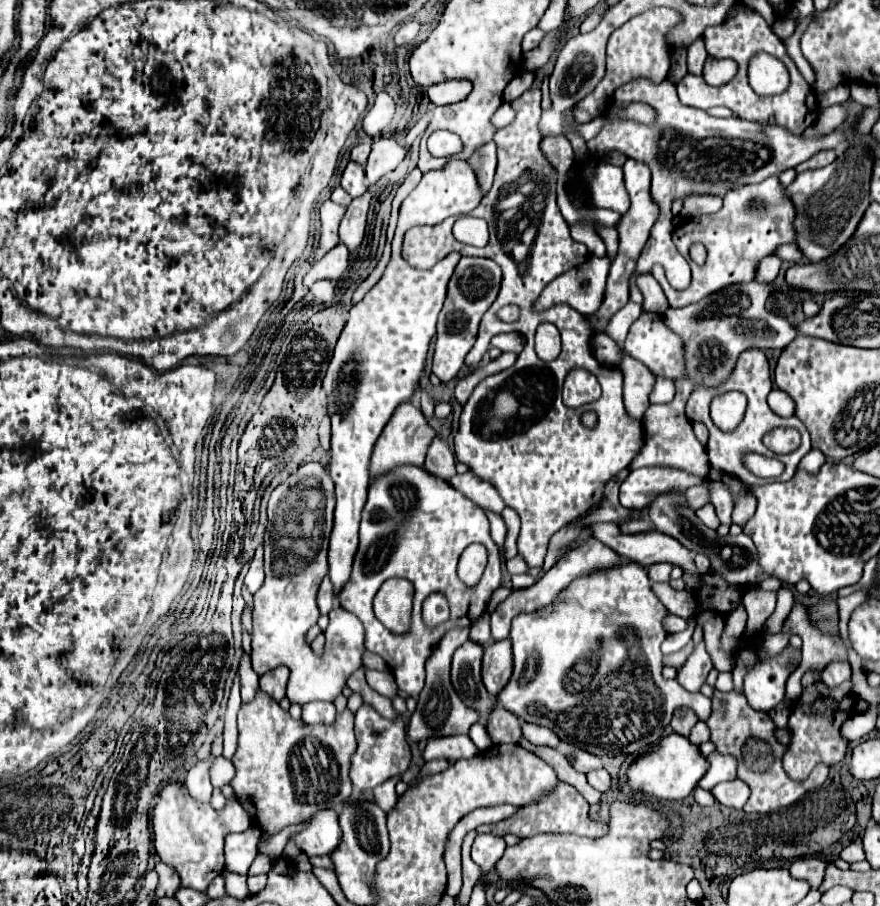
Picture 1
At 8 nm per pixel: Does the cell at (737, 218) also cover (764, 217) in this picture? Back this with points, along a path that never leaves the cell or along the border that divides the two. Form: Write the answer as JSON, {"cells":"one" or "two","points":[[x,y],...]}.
{"cells":"one","points":[[751,218]]}

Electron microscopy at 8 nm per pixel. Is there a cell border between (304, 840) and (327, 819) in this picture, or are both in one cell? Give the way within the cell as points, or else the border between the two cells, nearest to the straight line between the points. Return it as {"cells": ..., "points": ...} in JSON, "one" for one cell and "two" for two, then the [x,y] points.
{"cells":"one","points":[[314,829]]}

